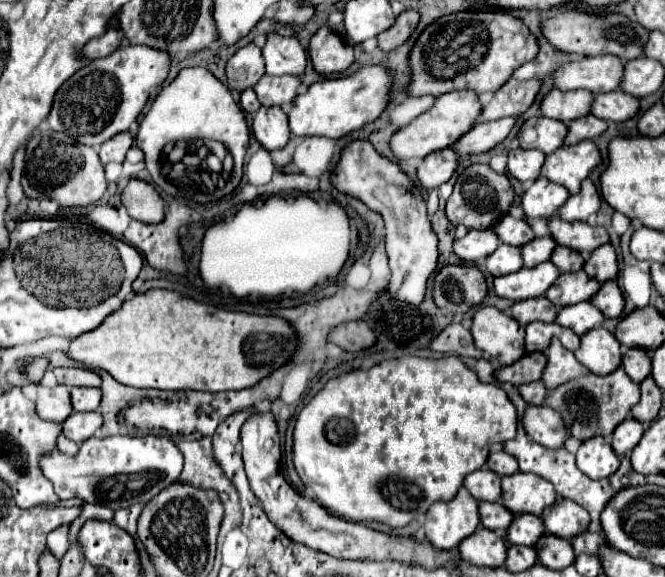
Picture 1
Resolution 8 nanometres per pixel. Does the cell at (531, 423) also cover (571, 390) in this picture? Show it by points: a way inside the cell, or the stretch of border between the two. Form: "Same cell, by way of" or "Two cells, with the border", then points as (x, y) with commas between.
Two cells, with the border (544, 406), (551, 407), (560, 413), (570, 436)

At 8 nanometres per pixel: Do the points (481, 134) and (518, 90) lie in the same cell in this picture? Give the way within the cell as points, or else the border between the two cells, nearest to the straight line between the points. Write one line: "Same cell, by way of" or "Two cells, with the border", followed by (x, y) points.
Two cells, with the border (475, 124), (479, 125), (481, 123), (489, 123), (490, 121), (497, 121), (498, 119), (503, 119), (504, 117), (518, 117)

